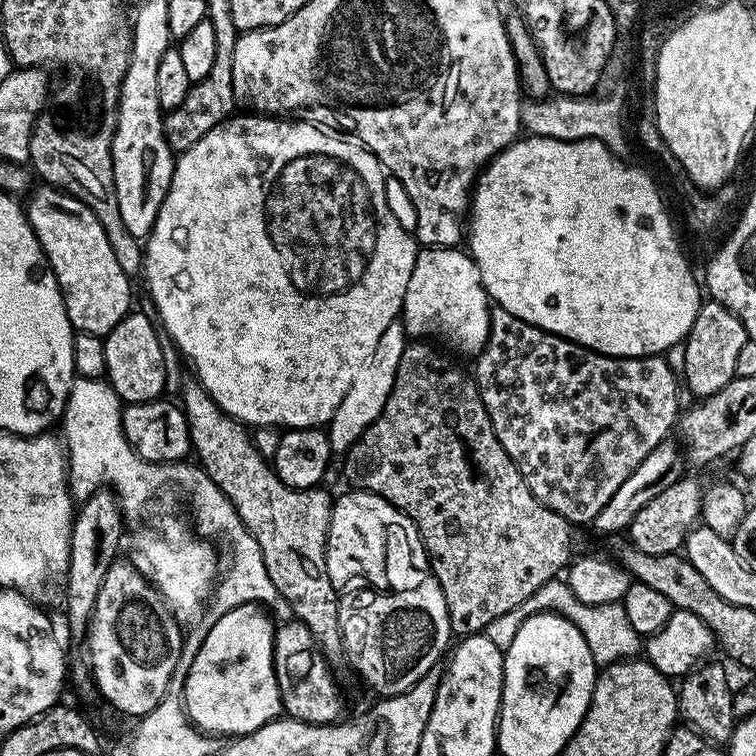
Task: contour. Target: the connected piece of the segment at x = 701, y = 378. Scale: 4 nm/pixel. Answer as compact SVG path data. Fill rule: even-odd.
M714 299L701 303L698 314L694 318L694 326L690 326L685 346L685 372L682 375L683 383L692 391L693 397L703 398L710 394L718 394L722 386L736 379L734 370L738 350L746 346L748 331L740 319L725 306Z

